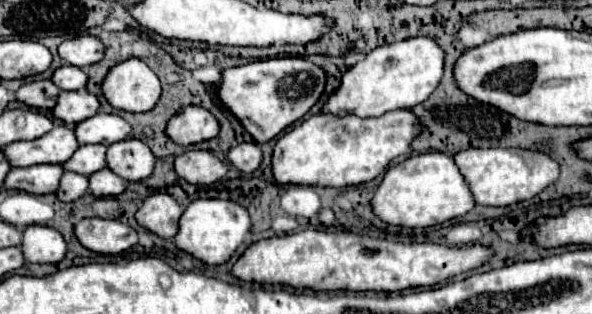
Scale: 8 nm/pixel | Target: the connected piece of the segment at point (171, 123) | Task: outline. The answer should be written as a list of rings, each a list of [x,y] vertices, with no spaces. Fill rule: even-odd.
[[[186,106],[174,114],[166,124],[166,136],[176,144],[190,146],[202,140],[210,140],[218,134],[220,124],[202,106]]]

